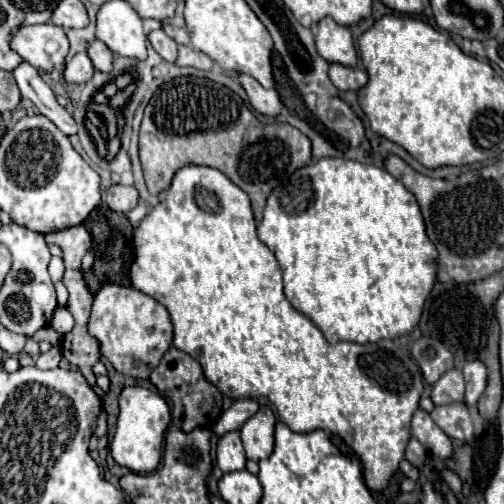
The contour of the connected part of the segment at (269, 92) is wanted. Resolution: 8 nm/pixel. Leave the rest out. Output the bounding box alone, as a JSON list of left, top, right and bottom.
[237,76,281,116]

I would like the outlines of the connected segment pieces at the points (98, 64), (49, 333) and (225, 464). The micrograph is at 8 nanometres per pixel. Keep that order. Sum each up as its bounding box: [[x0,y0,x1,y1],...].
[[87,40,113,72],[32,326,62,347],[217,432,245,472]]

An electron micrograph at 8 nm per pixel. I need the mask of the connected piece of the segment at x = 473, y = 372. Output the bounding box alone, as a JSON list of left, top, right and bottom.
[463,360,487,406]

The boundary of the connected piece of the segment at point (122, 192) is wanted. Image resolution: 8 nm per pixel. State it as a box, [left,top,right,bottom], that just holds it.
[105,184,137,214]

